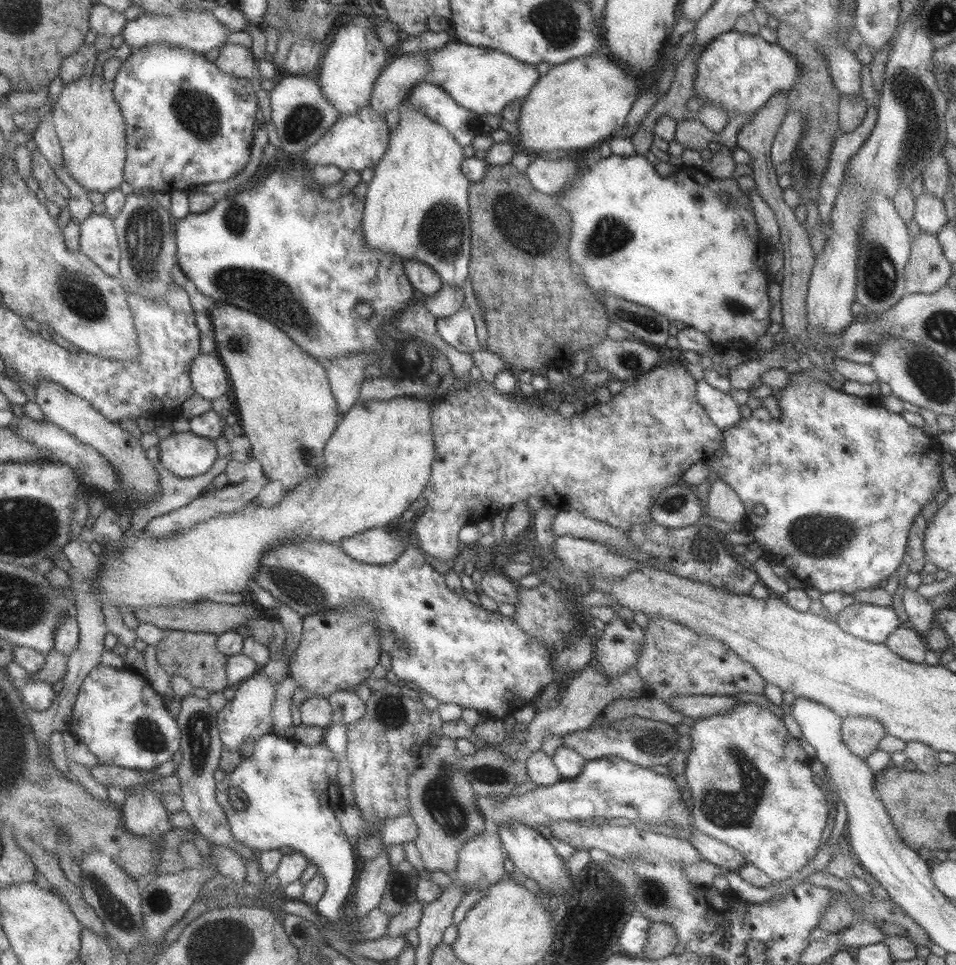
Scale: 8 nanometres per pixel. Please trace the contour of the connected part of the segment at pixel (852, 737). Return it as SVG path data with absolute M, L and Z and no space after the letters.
M853 716L842 719L840 733L849 752L865 759L877 749L879 740L886 735L886 729L874 718Z

